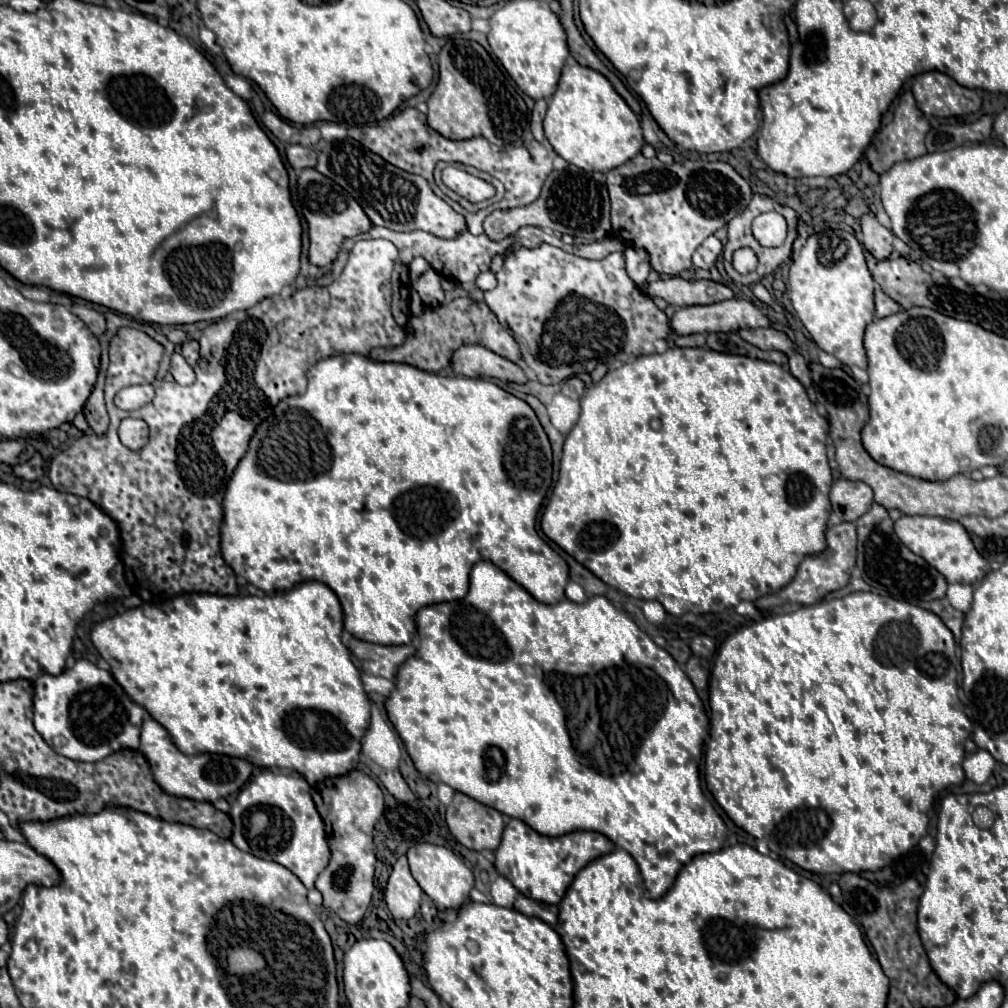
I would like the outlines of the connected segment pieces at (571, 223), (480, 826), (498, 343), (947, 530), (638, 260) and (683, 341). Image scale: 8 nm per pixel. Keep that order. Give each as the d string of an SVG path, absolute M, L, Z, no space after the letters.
M574 165L564 171L552 171L542 187L540 197L526 207L518 209L496 209L484 219L484 233L492 241L500 241L514 235L520 227L548 227L562 235L572 235L580 243L602 241L610 235L610 199L604 181L604 173L586 173Z
M456 793L446 809L446 823L458 843L472 851L496 851L502 837L502 815L464 793Z
M456 297L450 303L440 307L426 307L420 315L410 315L406 341L398 347L378 347L370 351L370 357L376 361L396 361L408 363L422 371L438 373L452 363L452 353L460 345L482 345L510 361L520 361L520 349L514 337L498 323L496 315L488 309L484 301L476 303L470 297Z
M902 515L894 523L894 533L900 537L900 541L904 541L904 545L908 545L908 549L912 549L912 553L924 557L950 583L976 585L990 571L990 563L980 557L966 529L958 521L944 519L944 517L930 517L930 515Z
M628 247L624 251L624 257L626 257L626 271L628 271L628 277L636 283L636 285L642 285L648 277L648 271L650 271L650 263L648 263L648 253L644 249L634 249L634 247Z
M688 335L688 337L676 337L678 347L704 347L704 335Z

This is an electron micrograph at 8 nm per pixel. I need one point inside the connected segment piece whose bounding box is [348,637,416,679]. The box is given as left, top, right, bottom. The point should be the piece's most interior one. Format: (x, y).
(382, 660)

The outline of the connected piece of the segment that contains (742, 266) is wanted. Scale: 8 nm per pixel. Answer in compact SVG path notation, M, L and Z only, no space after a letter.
M740 249L734 253L734 269L740 273L750 273L756 267L758 259L750 249Z

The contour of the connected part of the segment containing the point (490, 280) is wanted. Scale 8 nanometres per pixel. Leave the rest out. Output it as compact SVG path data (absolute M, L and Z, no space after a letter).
M486 271L486 273L480 273L480 277L476 279L476 285L482 289L482 291L488 291L488 289L494 289L496 287L496 277L492 271Z

